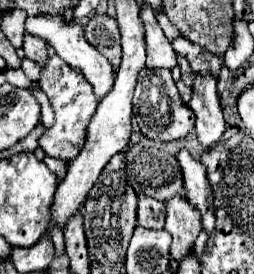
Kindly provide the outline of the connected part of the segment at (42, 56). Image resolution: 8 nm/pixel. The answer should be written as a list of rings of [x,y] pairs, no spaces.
[[[25,33],[23,49],[25,49],[25,57],[31,59],[33,63],[37,63],[37,65],[43,65],[47,61],[47,45],[45,45],[45,41],[33,37],[31,33]]]

